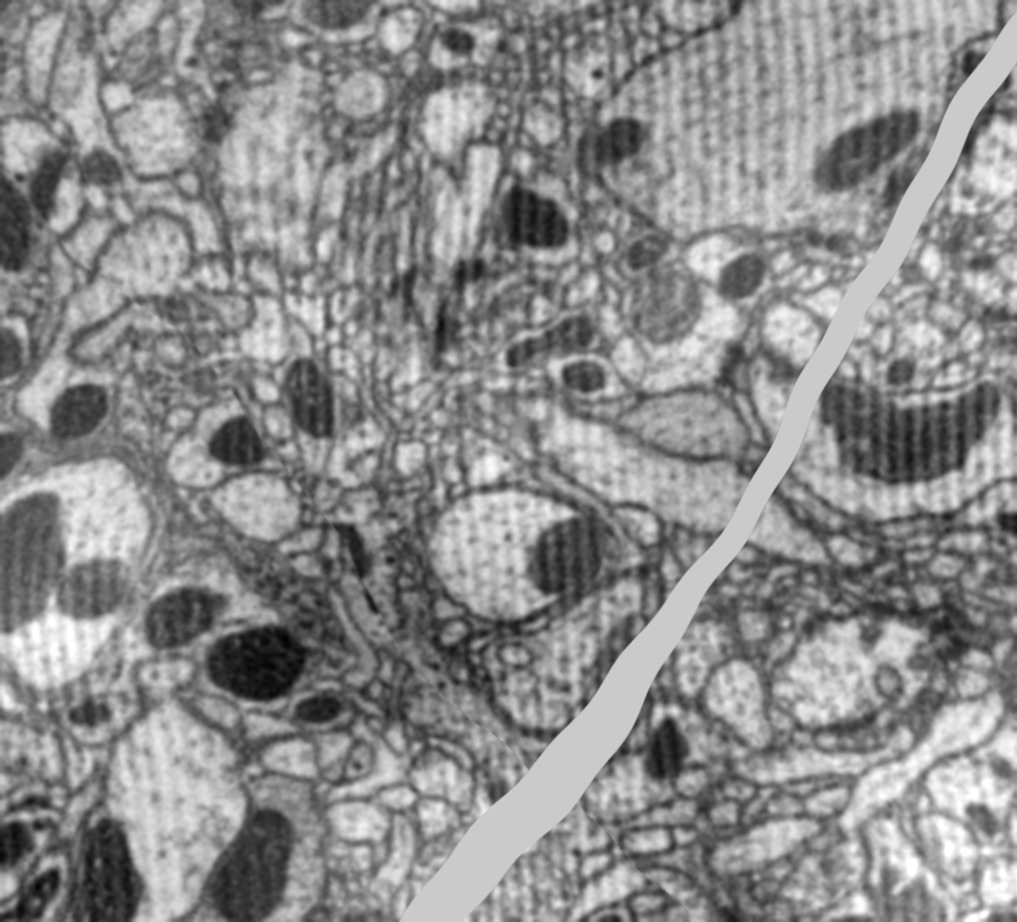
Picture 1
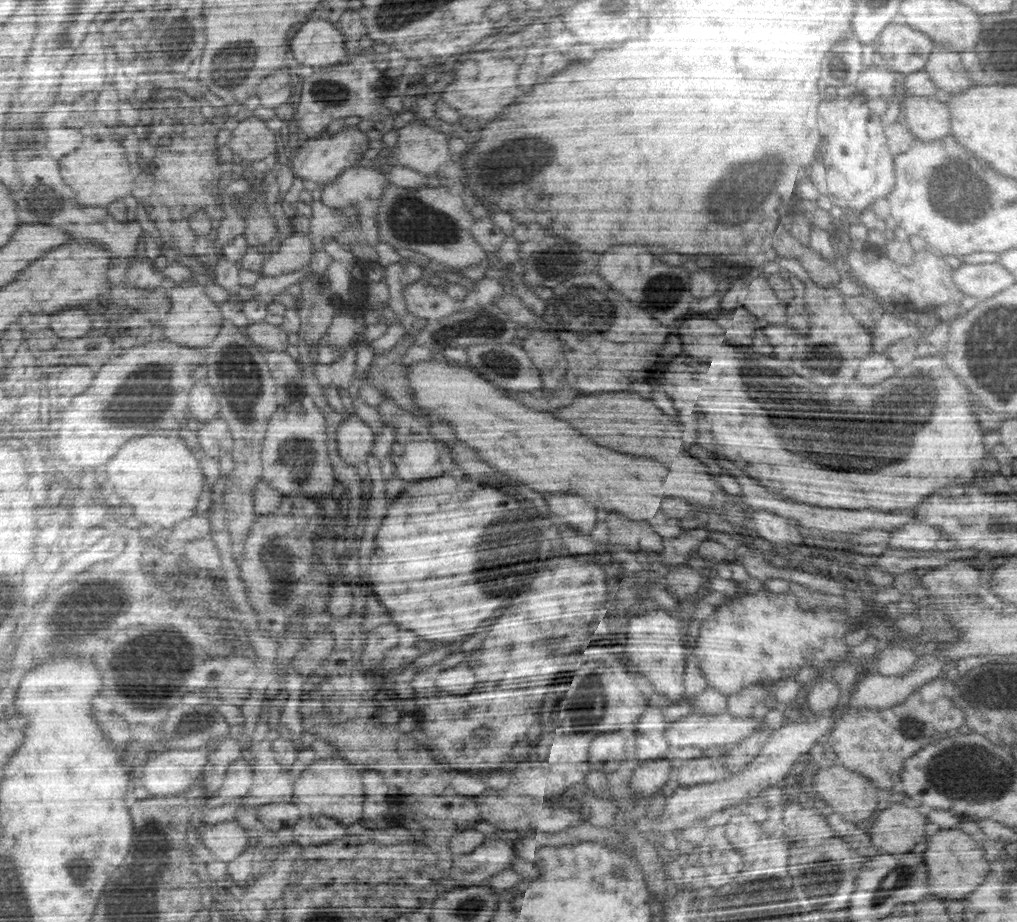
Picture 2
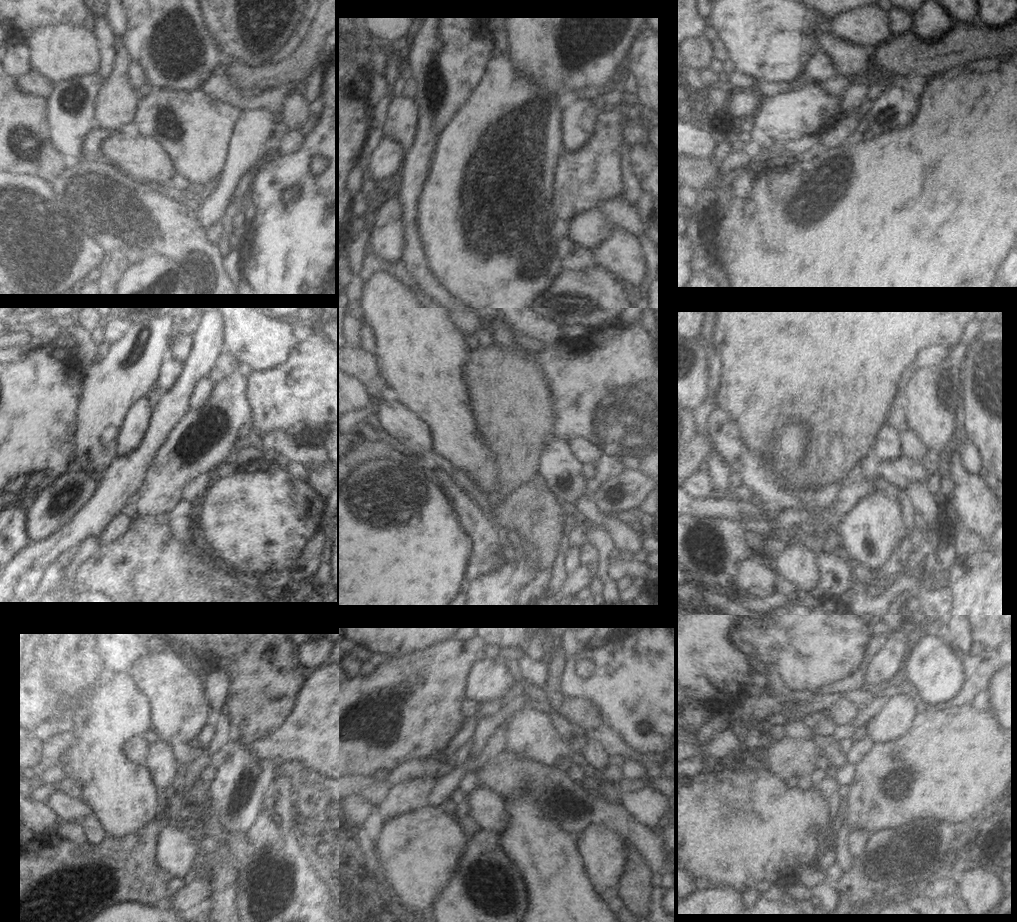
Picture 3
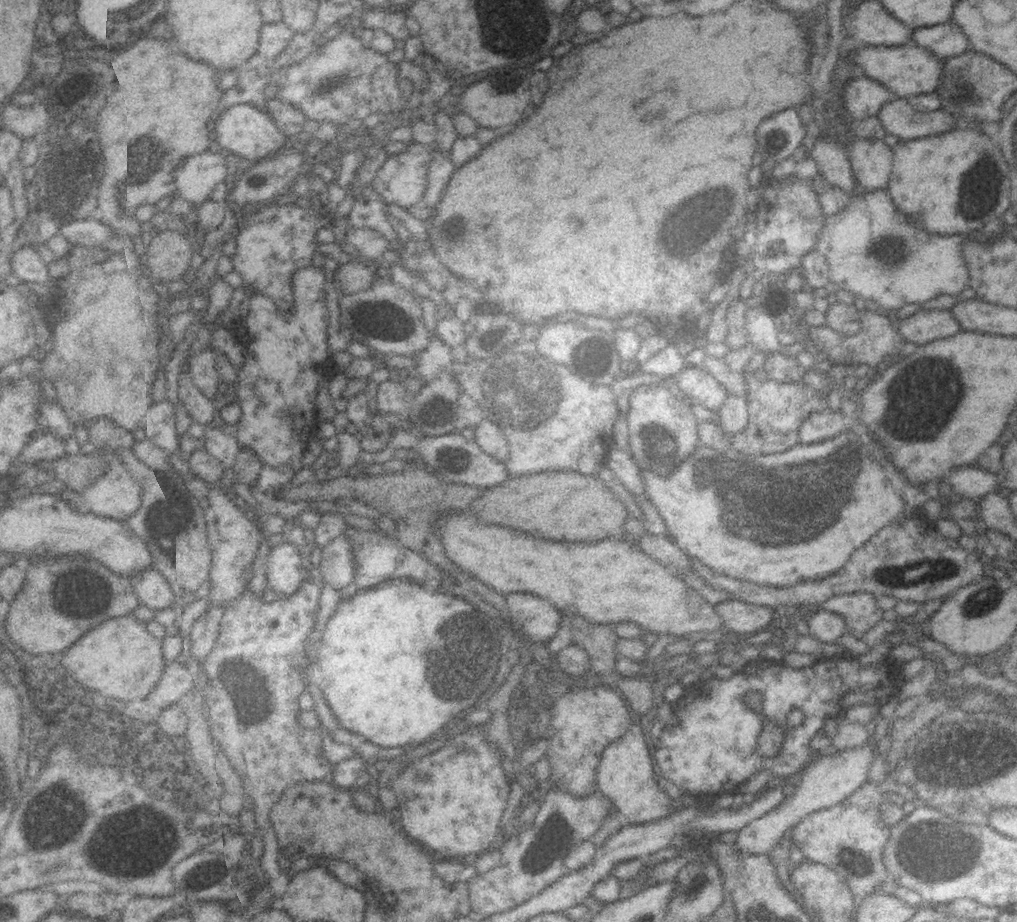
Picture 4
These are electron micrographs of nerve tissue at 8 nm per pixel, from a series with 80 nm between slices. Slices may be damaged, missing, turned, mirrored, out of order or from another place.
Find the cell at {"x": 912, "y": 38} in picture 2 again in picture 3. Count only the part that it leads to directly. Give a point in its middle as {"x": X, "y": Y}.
{"x": 931, "y": 21}

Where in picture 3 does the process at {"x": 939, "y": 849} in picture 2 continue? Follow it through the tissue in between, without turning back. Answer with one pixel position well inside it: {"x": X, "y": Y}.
{"x": 60, "y": 51}

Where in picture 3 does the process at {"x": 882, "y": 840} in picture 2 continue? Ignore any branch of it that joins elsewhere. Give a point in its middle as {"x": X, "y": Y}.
{"x": 115, "y": 103}

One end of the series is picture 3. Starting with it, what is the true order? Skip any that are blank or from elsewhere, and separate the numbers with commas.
3, 4, 1, 2

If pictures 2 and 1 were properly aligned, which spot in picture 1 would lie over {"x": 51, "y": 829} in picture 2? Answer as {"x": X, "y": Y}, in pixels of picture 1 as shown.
{"x": 155, "y": 803}

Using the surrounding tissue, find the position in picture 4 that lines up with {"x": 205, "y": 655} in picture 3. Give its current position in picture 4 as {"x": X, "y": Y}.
{"x": 361, "y": 871}

